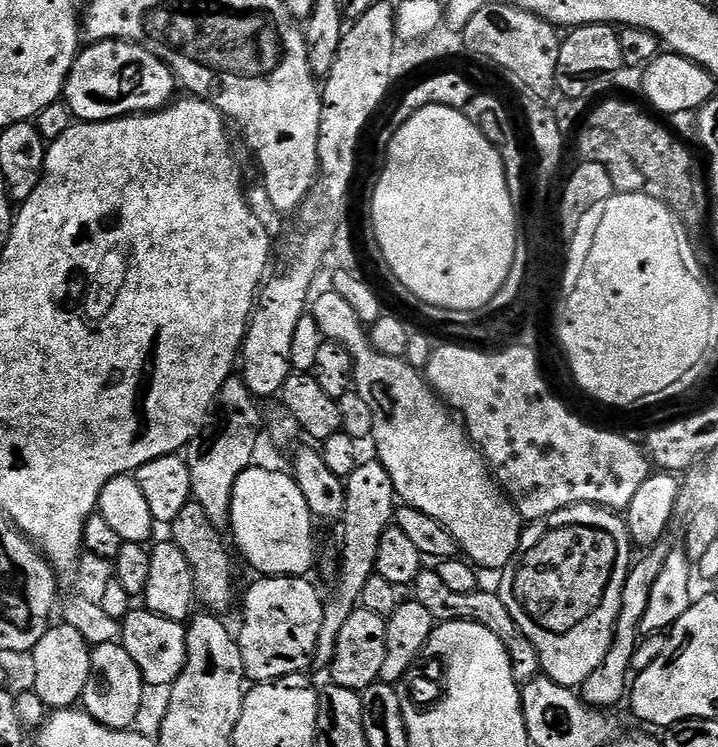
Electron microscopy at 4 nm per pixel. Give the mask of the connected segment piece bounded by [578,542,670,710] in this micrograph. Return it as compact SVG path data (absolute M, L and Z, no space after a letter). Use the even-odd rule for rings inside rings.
M661 542L655 548L645 551L644 556L635 561L626 574L626 582L622 586L622 604L616 622L616 629L612 638L606 658L602 658L602 664L588 678L584 684L579 685L578 692L585 704L606 710L610 704L616 704L625 699L626 689L630 684L630 669L632 655L637 644L642 639L640 623L642 614L646 614L646 606L650 606L650 590L654 588L654 581L662 570L662 562L666 562L670 548L667 543Z

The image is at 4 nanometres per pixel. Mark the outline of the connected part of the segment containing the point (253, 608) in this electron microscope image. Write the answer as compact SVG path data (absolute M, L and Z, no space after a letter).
M265 576L256 578L244 596L244 621L238 628L238 643L244 674L249 681L277 680L295 672L304 672L307 664L313 663L318 642L318 630L322 630L325 601L320 600L311 579L302 576Z

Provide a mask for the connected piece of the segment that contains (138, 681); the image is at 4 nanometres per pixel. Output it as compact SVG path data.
M117 641L100 644L92 648L90 678L81 696L81 705L100 725L127 731L133 727L140 710L144 686L141 671L123 644Z

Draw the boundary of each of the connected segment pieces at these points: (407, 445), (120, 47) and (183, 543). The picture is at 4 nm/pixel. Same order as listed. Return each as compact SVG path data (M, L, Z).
M327 290L316 300L314 315L325 340L337 340L350 350L354 388L366 398L370 410L374 410L374 430L371 439L376 440L376 452L380 465L390 474L396 495L407 507L416 508L422 514L442 522L450 534L454 534L459 551L477 569L502 570L520 545L522 521L518 510L496 483L492 469L484 461L484 455L472 443L463 423L450 411L447 404L432 390L431 384L417 369L408 365L407 359L383 356L372 344L369 329L354 314L350 302L335 290Z
M98 40L81 47L76 53L76 61L64 83L62 99L70 106L77 121L117 120L120 116L158 112L168 107L177 95L176 88L178 92L178 81L166 62L162 62L141 44L132 44L129 40Z
M189 501L181 514L170 525L170 538L185 554L194 578L195 601L207 611L222 614L232 600L232 562L222 540L223 533L214 527L206 515L206 510L196 501Z

